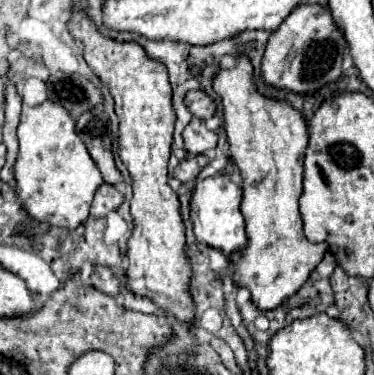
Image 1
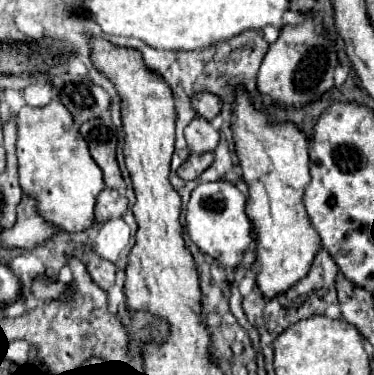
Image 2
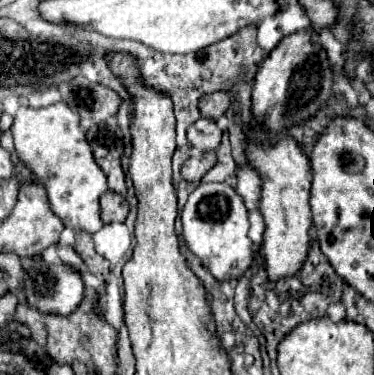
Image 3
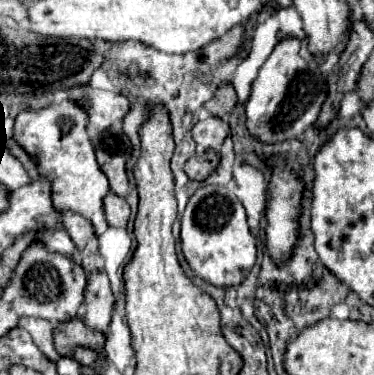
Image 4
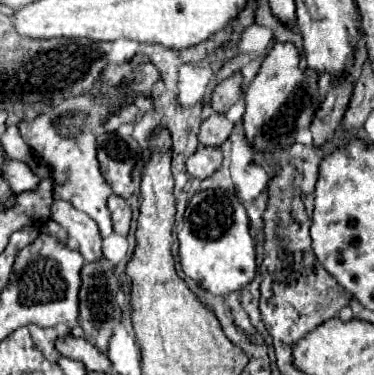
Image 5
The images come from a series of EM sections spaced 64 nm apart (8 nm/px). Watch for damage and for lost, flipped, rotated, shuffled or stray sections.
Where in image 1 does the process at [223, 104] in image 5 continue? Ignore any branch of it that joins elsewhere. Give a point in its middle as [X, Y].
[203, 107]

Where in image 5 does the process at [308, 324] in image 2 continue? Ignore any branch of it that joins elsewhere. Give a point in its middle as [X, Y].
[355, 357]

